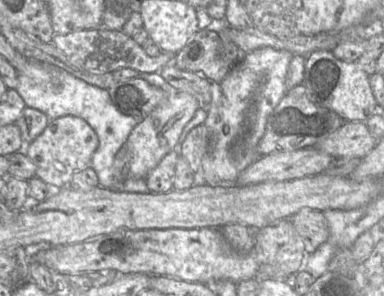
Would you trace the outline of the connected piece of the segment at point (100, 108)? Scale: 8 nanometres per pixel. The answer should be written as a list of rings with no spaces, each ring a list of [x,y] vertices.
[[[27,60],[23,68],[16,71],[18,76],[16,90],[24,100],[26,107],[44,113],[48,117],[49,123],[62,116],[80,117],[96,132],[99,144],[92,155],[89,166],[96,172],[100,187],[129,193],[149,192],[145,178],[130,176],[124,182],[119,182],[113,174],[115,155],[126,144],[133,128],[141,123],[146,116],[127,116],[121,113],[112,103],[108,90],[90,85],[52,64]]]

